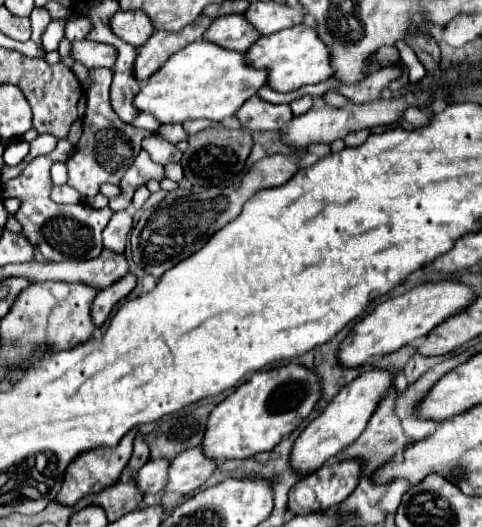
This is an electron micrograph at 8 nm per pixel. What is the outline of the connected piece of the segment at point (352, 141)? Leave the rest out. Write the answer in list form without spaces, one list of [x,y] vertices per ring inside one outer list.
[[[366,129],[354,131],[354,133],[348,133],[348,135],[344,137],[344,143],[346,143],[346,147],[358,147],[358,145],[362,145],[362,143],[366,141],[368,135],[370,135],[370,131],[366,131]]]

